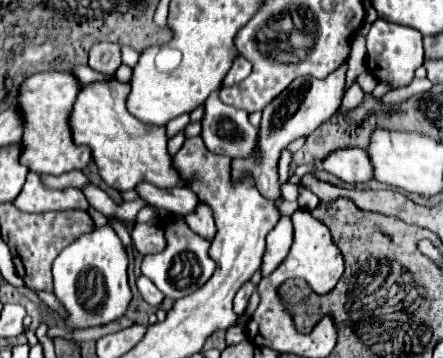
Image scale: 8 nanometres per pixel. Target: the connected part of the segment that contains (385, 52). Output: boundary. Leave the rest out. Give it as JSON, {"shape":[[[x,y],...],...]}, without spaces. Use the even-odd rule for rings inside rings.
{"shape":[[[376,20],[366,36],[368,48],[368,72],[380,80],[390,82],[392,88],[406,86],[414,78],[414,70],[424,62],[424,48],[422,48],[422,34],[414,32],[414,28],[390,24],[386,20]]]}

